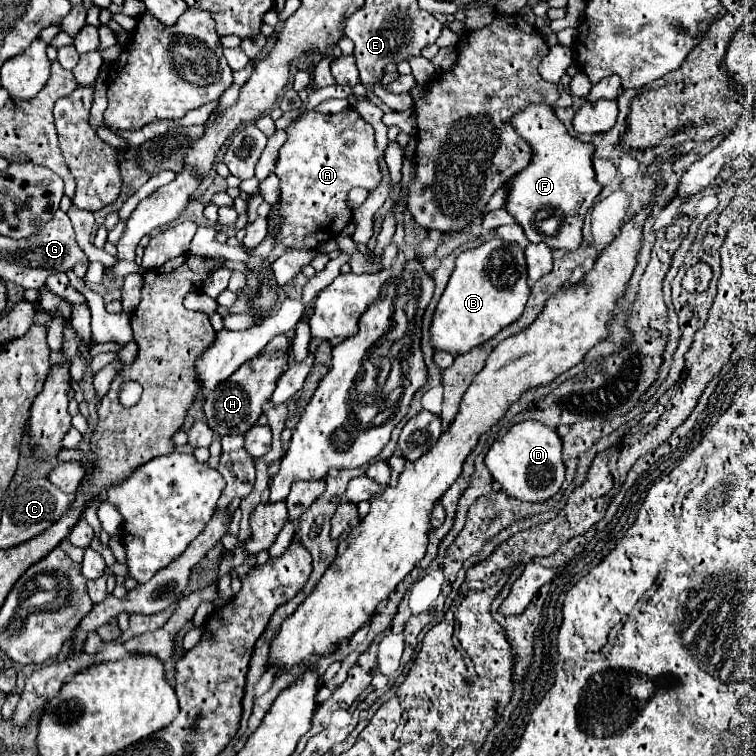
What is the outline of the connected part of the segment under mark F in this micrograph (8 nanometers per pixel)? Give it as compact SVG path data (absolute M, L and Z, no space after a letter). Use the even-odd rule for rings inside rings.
M529 103L529 107L513 115L511 123L513 129L533 147L533 159L523 171L509 179L505 209L525 229L529 241L543 241L549 249L575 251L581 245L583 217L601 193L591 161L593 145L571 137L551 105ZM543 223L549 223L549 227L545 229Z

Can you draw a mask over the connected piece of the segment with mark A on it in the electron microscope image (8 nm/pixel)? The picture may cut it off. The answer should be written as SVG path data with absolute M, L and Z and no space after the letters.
M347 107L335 115L305 111L305 115L285 131L289 137L279 149L275 165L275 175L281 179L281 221L279 227L275 227L277 243L265 261L267 267L273 265L287 247L317 249L319 243L337 237L353 217L347 205L347 193L353 187L375 189L383 177L377 163L383 153L375 147L375 131L355 107Z

